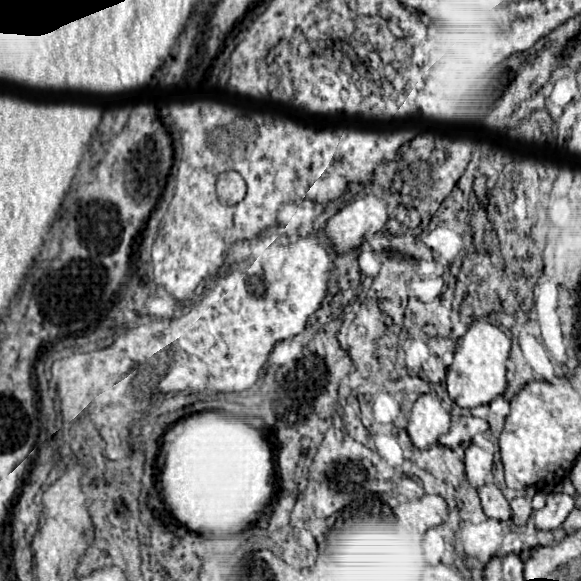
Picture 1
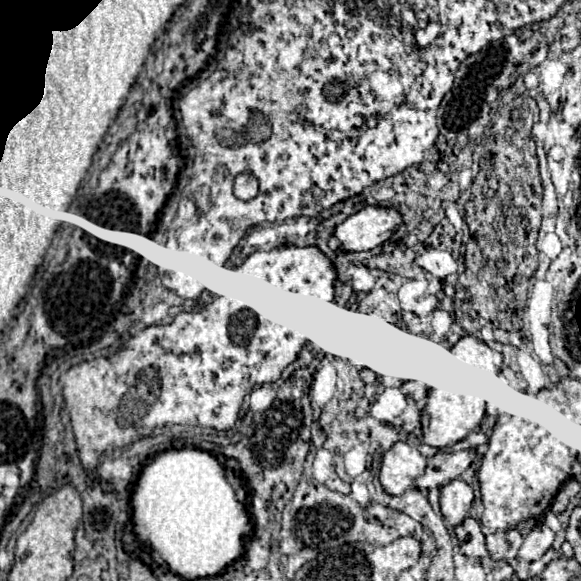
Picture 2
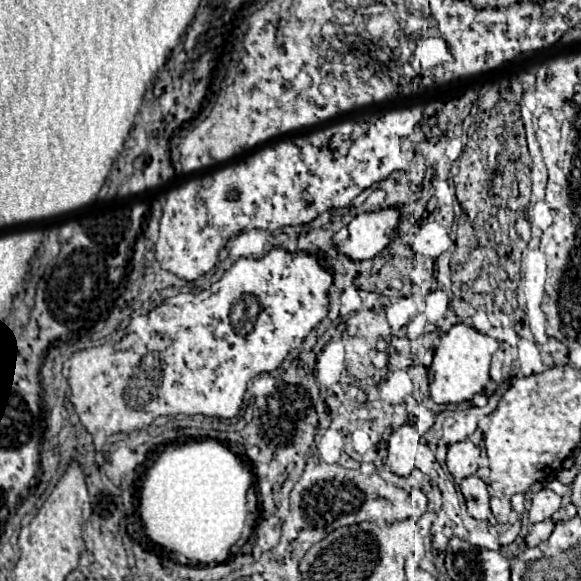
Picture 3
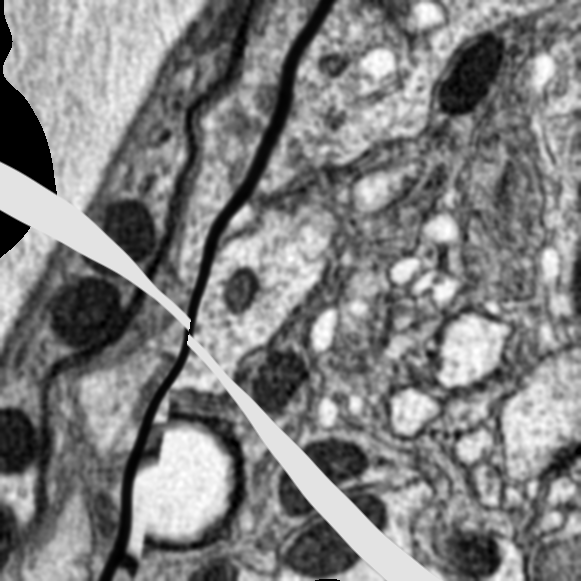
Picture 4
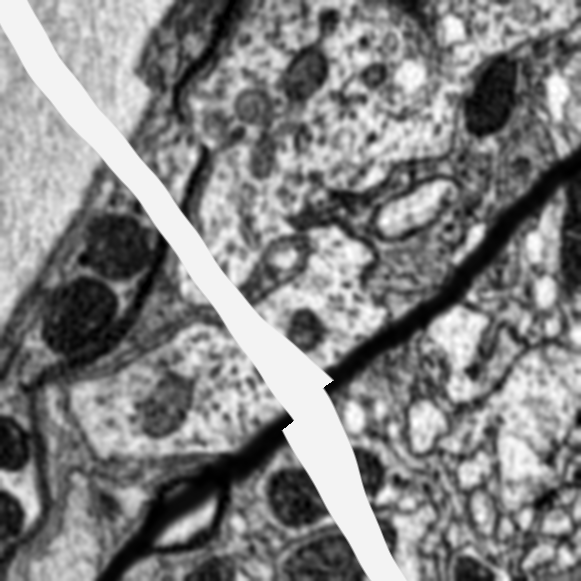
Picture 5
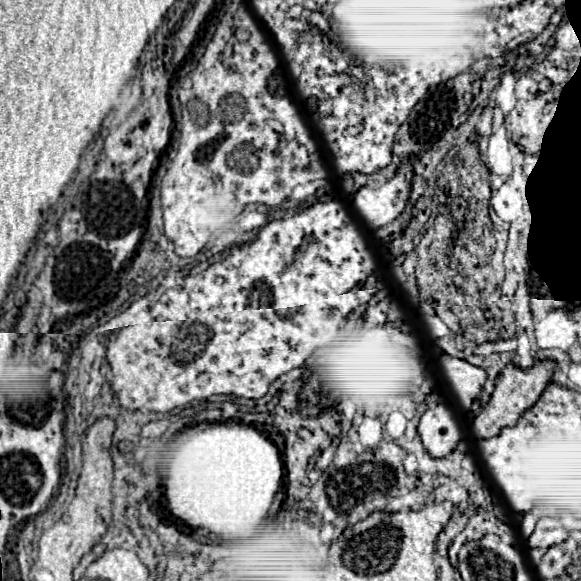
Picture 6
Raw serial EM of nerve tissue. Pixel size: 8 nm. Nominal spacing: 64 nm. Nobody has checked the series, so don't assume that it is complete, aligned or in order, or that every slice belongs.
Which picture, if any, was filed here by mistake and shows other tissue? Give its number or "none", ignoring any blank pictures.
none

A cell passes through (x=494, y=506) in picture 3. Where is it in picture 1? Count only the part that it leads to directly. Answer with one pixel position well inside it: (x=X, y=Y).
(x=522, y=509)

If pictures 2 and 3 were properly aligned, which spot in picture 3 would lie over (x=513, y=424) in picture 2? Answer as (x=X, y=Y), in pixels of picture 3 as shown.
(x=517, y=394)

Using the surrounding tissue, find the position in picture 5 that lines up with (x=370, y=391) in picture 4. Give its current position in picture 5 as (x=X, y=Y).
(x=394, y=399)

